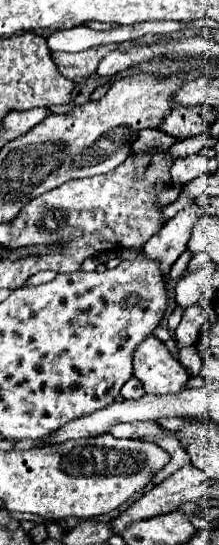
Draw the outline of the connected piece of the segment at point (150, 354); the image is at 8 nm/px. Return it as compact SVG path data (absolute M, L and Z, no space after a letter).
M148 335L134 351L134 375L146 393L178 393L188 381L188 373L156 335Z

